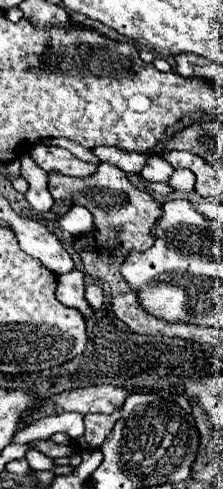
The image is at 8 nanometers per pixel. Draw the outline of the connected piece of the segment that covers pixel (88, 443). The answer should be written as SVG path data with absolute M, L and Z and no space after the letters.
M116 409L111 416L101 416L101 414L91 414L85 416L85 434L78 438L78 447L80 449L98 449L99 444L103 444L105 436L113 430L113 424L119 420L120 410Z

